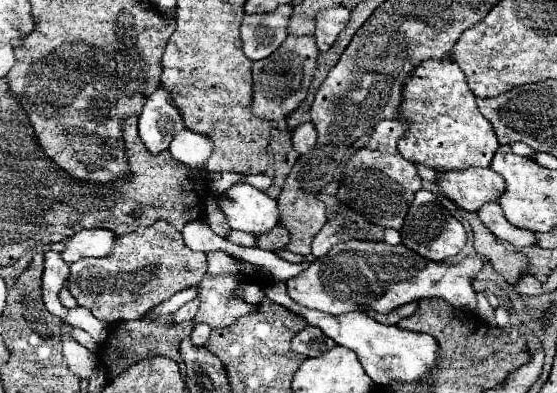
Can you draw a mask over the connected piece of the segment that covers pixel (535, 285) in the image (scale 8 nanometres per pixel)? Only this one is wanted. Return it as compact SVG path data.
M526 278L516 286L516 292L524 294L524 296L538 296L540 294L540 282L534 278Z

